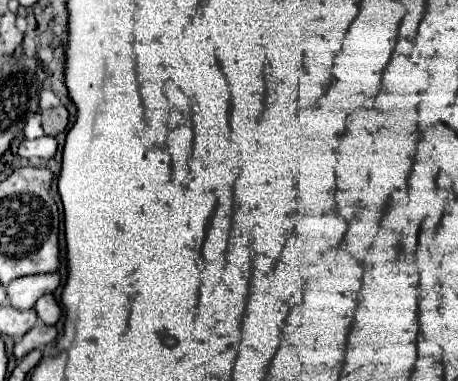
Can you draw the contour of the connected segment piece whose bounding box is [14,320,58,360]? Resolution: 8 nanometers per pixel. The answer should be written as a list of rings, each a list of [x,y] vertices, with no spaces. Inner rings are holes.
[[[38,320],[36,326],[34,326],[30,332],[26,332],[22,340],[18,340],[18,342],[14,344],[14,358],[16,358],[16,360],[22,360],[28,352],[32,352],[32,350],[36,350],[36,348],[40,348],[40,346],[50,344],[50,342],[56,338],[56,334],[58,334],[58,332],[56,332],[54,326],[46,326],[46,324],[42,324],[42,322]]]

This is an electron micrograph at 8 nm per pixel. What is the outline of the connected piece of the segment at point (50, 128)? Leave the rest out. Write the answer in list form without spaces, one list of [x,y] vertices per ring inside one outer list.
[[[64,106],[46,108],[40,114],[42,114],[44,134],[48,134],[48,136],[56,136],[56,134],[60,134],[68,126],[68,110]]]

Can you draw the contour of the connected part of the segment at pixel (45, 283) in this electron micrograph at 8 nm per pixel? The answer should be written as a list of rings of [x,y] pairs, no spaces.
[[[44,274],[44,276],[24,276],[20,280],[12,280],[6,286],[8,304],[16,310],[30,310],[36,300],[48,292],[54,292],[60,284],[58,274]]]

